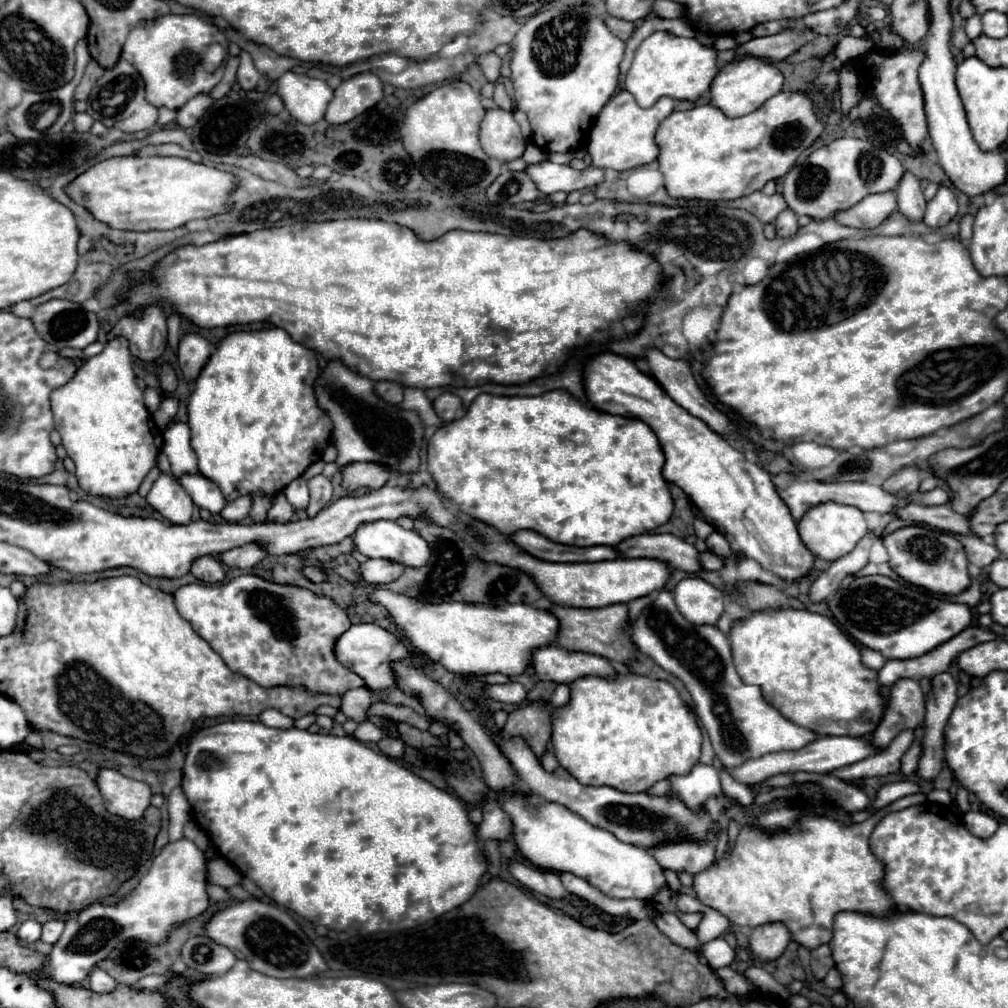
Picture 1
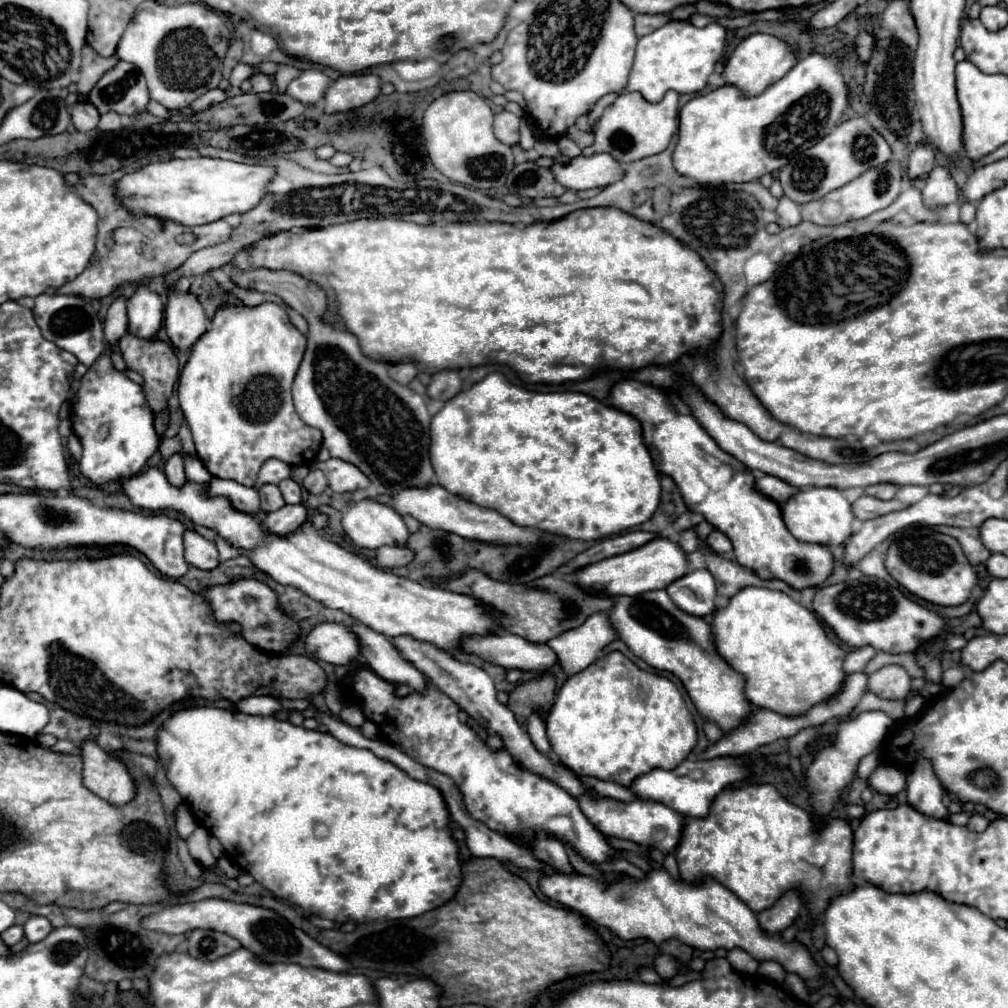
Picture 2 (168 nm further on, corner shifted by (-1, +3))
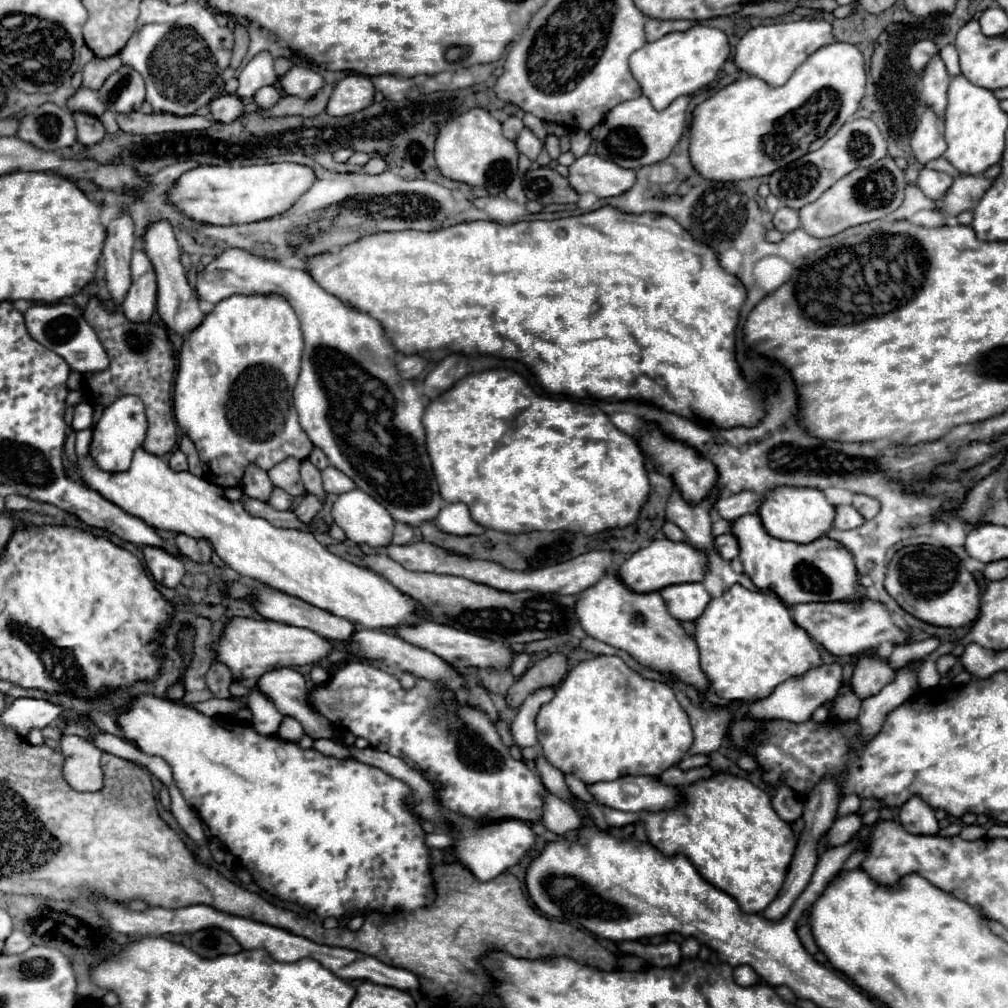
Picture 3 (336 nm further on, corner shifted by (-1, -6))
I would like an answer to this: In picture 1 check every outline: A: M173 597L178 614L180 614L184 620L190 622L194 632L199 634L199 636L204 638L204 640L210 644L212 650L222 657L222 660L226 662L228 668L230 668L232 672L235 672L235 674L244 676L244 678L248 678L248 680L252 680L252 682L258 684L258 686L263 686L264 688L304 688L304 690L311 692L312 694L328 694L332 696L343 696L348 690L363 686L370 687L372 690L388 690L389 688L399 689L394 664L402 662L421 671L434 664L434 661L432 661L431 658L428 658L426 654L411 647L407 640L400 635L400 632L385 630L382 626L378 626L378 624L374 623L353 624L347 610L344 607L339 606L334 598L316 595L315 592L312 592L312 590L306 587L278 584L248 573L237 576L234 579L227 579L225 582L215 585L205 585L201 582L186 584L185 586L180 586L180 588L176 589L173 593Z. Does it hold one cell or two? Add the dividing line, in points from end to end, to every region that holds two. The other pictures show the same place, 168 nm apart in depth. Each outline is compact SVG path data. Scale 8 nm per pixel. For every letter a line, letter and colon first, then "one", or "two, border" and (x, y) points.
A: two, border (353, 624), (335, 642), (334, 652), (335, 656), (359, 675), (366, 685)

